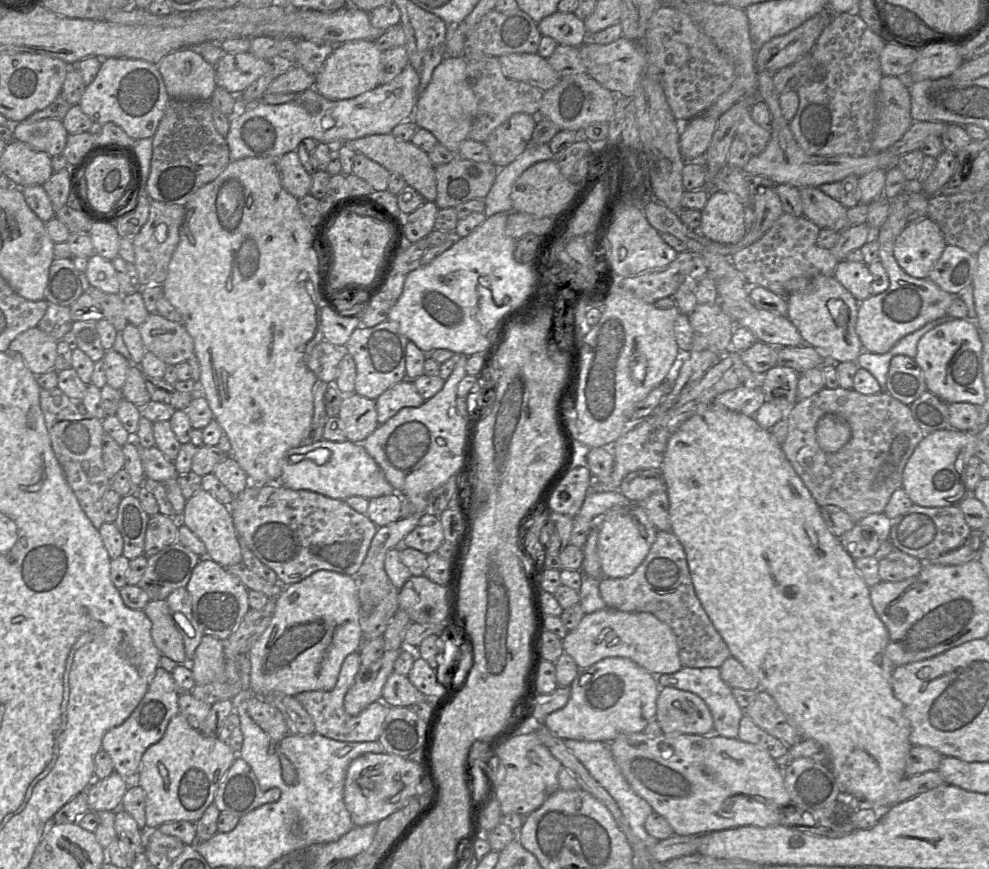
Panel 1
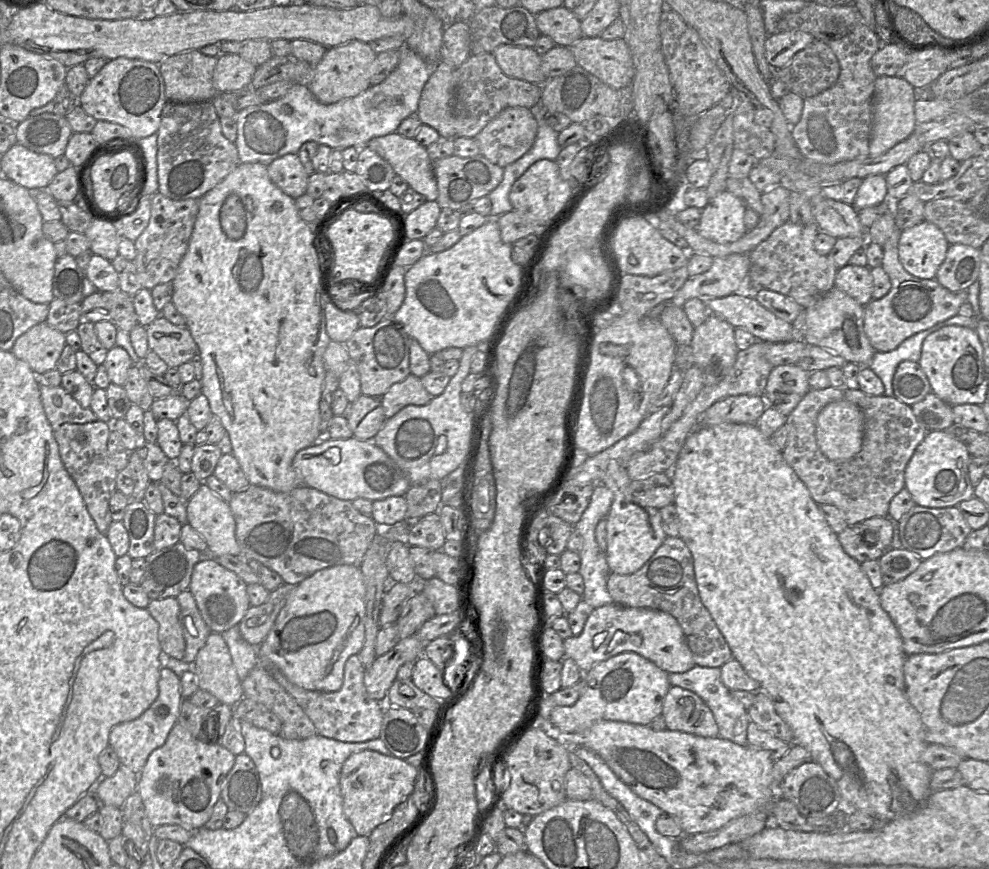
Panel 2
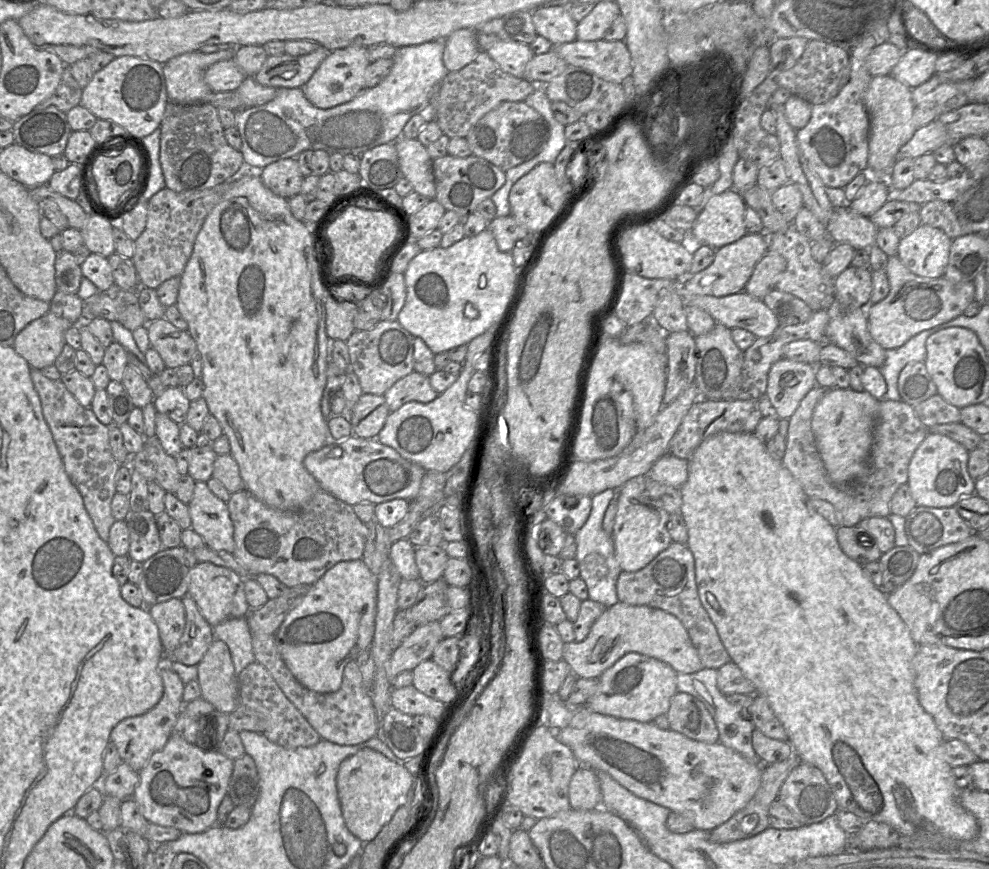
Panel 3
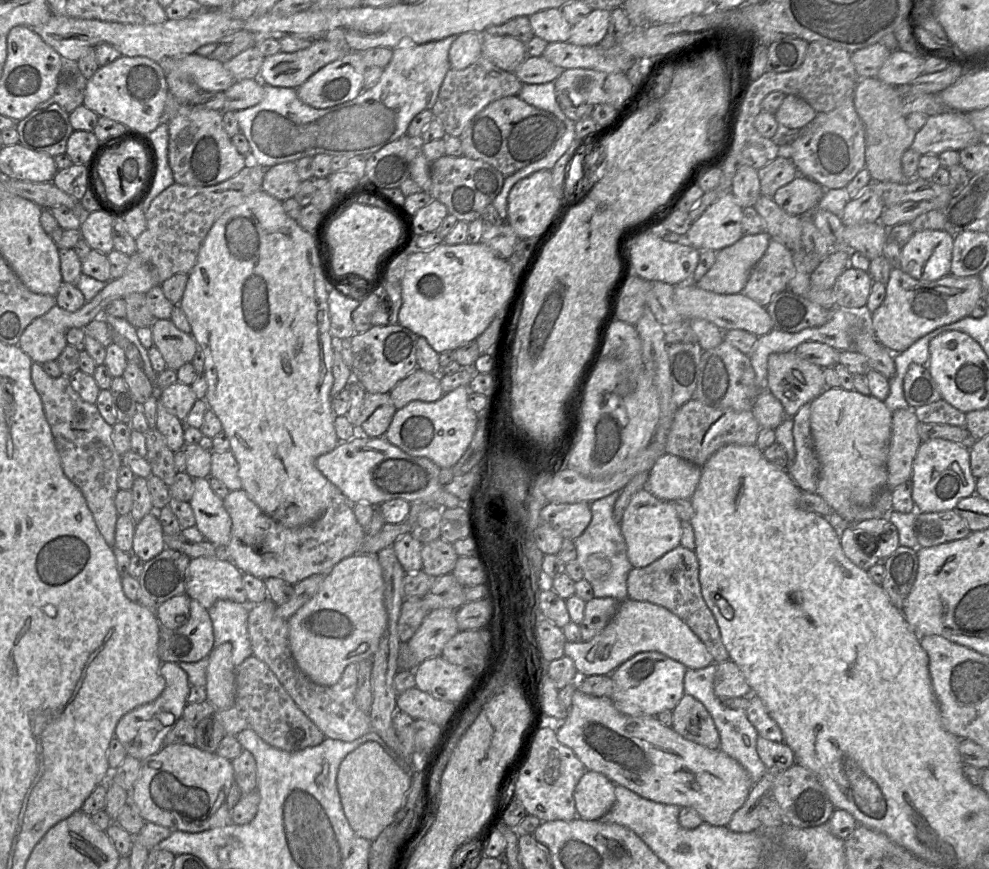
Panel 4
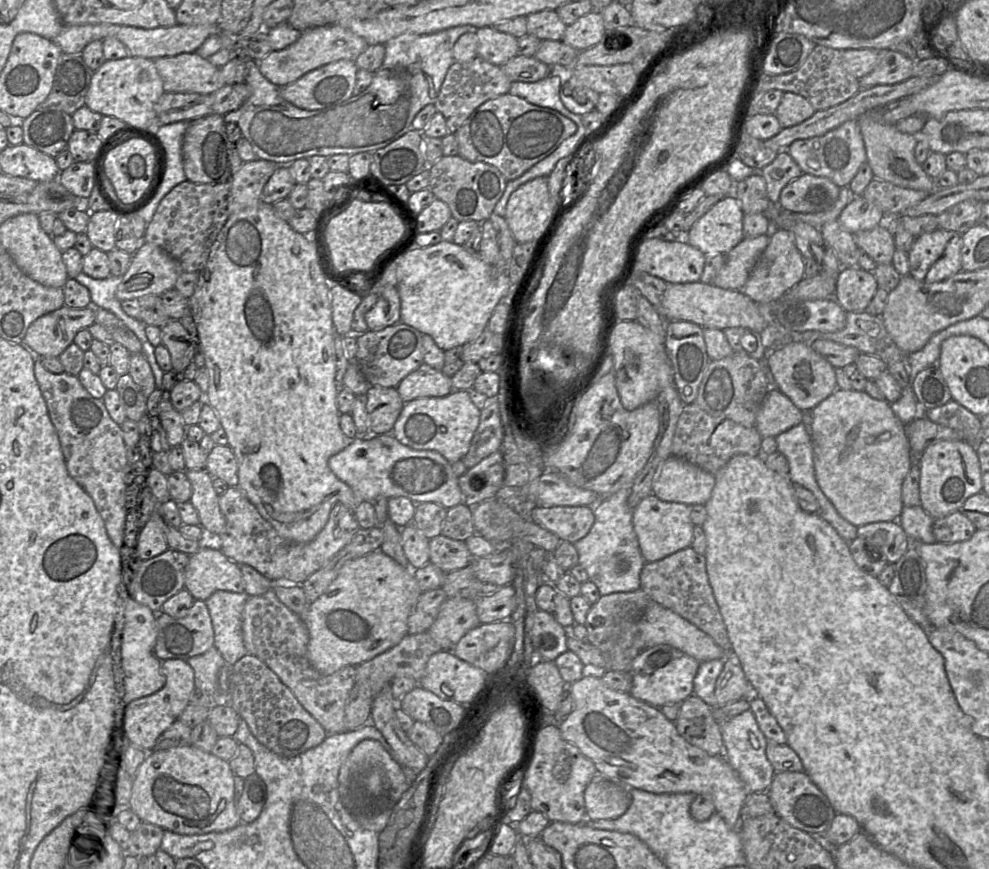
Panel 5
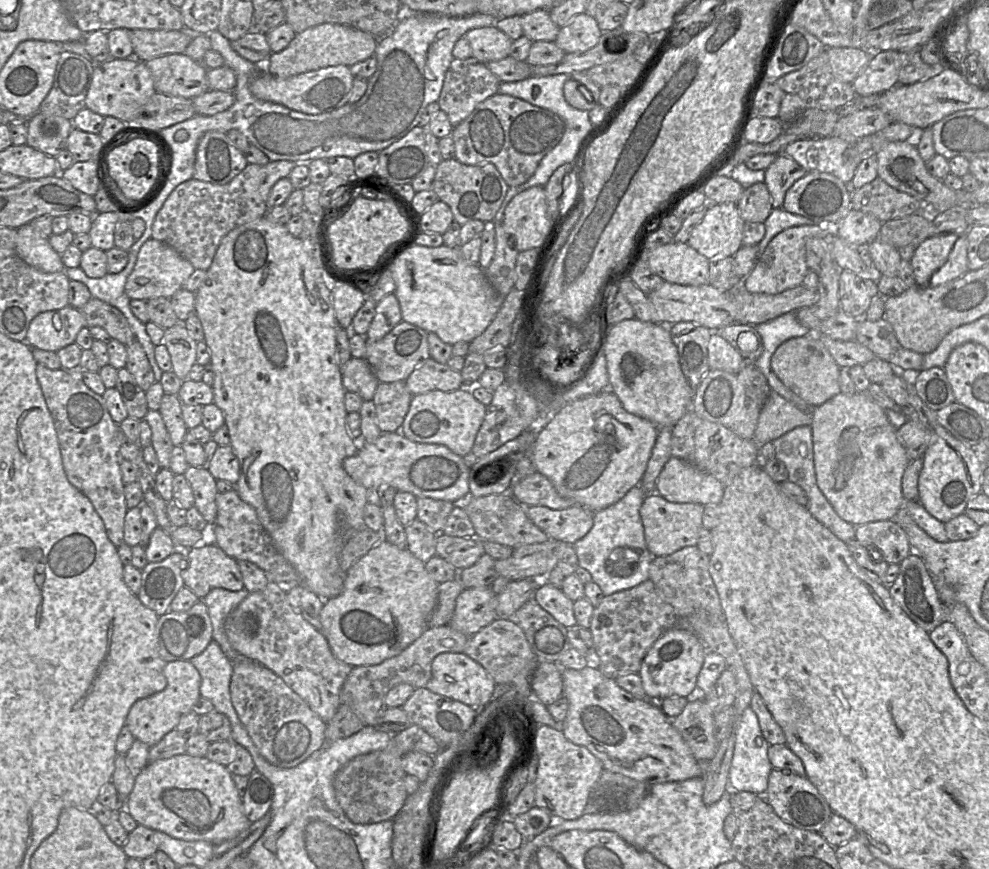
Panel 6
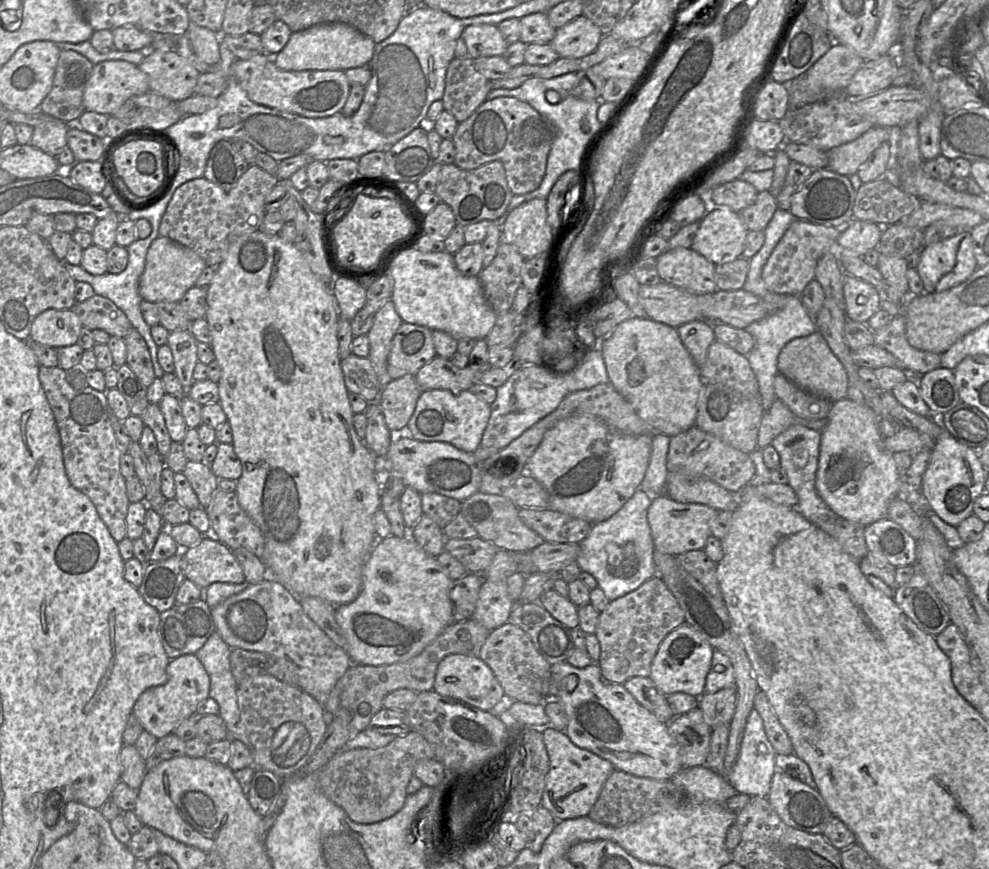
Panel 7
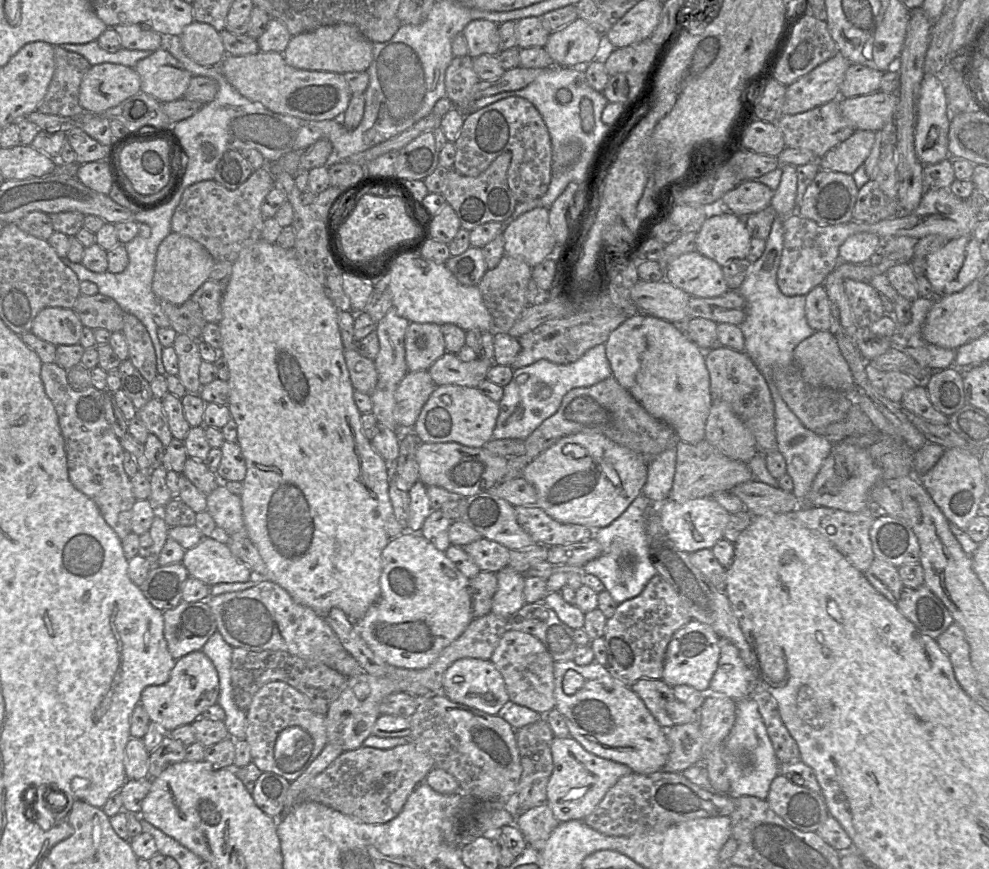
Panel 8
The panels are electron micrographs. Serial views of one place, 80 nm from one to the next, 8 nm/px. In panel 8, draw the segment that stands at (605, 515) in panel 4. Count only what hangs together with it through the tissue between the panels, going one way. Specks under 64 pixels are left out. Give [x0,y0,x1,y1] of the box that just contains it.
[582,494,658,604]

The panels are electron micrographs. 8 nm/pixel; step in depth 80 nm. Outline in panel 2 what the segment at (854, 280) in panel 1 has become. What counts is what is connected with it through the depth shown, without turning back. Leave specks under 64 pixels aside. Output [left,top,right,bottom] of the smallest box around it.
[835,264,873,305]

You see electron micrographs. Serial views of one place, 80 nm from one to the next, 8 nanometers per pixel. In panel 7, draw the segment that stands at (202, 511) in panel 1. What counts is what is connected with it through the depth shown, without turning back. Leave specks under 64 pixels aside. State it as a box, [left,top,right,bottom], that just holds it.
[182,461,218,509]

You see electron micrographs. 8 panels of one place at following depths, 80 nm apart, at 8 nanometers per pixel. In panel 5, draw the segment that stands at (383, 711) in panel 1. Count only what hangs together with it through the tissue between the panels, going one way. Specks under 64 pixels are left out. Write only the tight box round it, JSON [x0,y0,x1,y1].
[242,587,355,735]

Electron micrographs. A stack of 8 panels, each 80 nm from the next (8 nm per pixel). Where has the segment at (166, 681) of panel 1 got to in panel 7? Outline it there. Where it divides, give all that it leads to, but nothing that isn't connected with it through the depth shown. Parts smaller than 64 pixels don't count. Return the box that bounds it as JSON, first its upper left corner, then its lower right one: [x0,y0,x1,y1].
[132,654,210,739]

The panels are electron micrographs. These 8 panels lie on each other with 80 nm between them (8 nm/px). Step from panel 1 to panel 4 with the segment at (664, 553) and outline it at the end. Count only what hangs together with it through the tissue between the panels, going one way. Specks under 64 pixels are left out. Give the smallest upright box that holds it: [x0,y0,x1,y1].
[627,545,729,664]

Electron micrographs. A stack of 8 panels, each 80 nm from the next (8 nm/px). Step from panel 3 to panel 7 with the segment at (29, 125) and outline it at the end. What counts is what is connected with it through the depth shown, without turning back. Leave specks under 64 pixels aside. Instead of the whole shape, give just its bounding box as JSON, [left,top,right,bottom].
[29,118,68,157]

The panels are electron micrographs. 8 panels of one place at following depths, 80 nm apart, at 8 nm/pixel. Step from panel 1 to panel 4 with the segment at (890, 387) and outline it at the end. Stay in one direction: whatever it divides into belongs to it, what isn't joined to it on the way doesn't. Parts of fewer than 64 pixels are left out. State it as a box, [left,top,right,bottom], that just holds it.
[903,364,942,408]

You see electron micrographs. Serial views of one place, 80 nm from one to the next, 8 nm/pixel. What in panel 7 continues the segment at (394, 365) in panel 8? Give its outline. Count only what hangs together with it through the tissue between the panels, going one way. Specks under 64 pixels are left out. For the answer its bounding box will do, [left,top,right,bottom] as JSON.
[367,299,402,390]

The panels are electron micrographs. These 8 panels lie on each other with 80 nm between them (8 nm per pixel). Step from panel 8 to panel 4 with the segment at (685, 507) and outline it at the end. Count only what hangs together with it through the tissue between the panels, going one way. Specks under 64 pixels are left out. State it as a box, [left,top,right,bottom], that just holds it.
[620,488,681,568]

